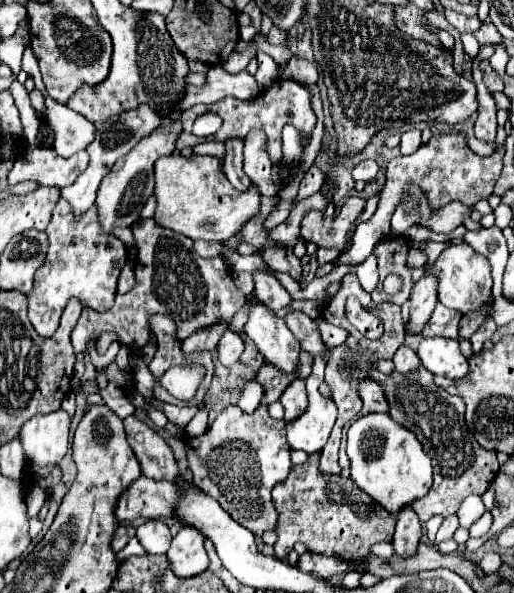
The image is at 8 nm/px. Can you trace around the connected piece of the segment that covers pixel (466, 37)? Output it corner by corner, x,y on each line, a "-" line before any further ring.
460,33
460,39
462,41
464,52
471,58
475,58
479,53
479,43
473,34

